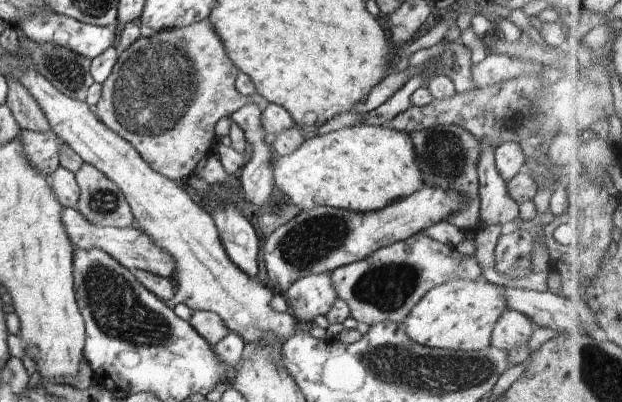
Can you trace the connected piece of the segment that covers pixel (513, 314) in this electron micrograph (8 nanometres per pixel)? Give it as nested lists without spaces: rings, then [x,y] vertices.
[[[507,310],[493,327],[491,346],[509,353],[511,349],[527,346],[533,333],[532,320],[517,310]]]

